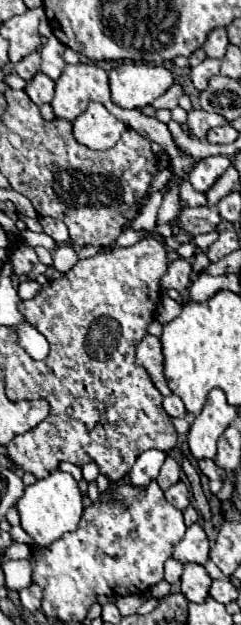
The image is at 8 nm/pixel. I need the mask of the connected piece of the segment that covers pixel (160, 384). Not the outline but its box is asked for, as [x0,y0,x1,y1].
[137,337,171,395]

